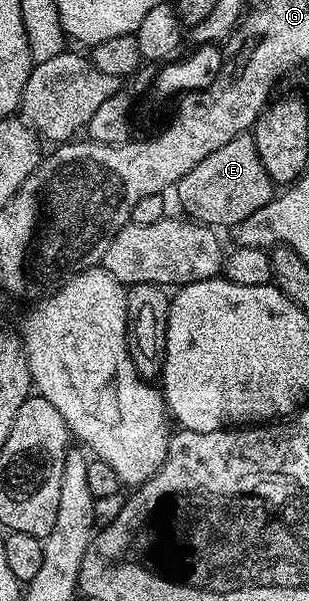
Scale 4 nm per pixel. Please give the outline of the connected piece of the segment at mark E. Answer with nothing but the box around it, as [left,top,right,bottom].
[174,134,274,229]

